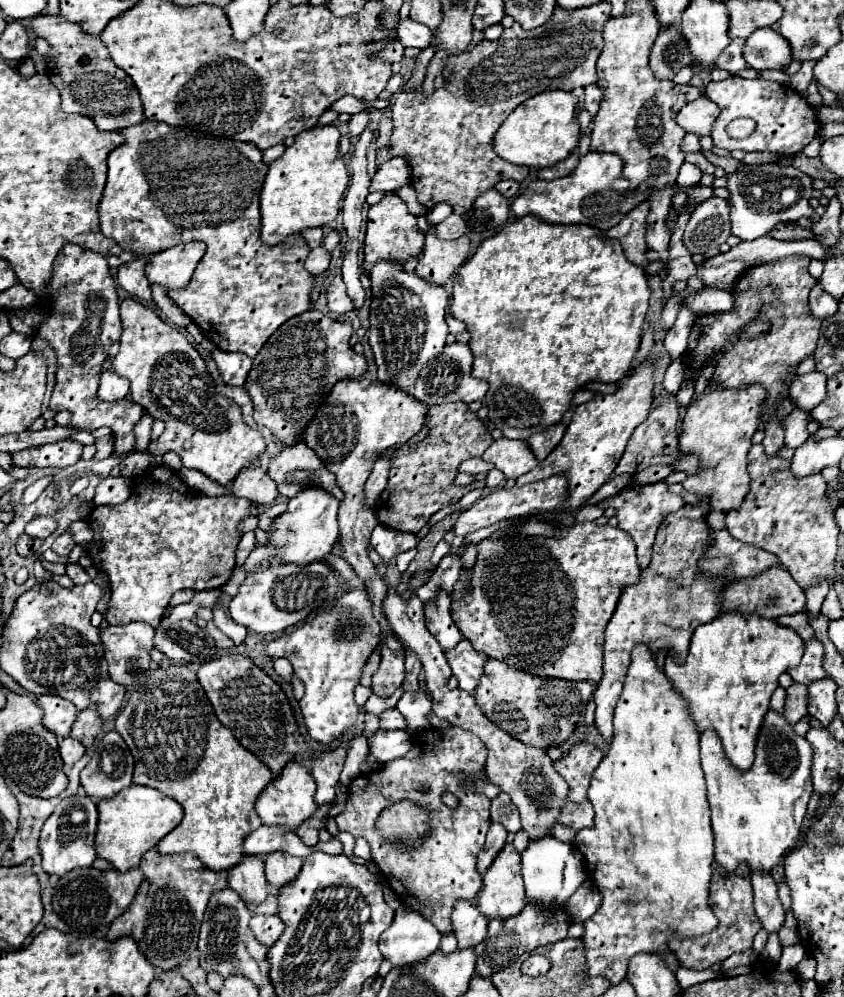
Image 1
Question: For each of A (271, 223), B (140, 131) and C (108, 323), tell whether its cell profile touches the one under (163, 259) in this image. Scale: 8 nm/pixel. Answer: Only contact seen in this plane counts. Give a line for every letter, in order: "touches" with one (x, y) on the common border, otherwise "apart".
A: apart
B: touches (195, 267)
C: apart

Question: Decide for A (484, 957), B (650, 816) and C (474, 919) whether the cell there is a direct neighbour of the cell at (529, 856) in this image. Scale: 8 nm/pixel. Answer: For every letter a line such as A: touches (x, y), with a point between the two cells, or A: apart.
A: touches (540, 916)
B: touches (583, 858)
C: apart

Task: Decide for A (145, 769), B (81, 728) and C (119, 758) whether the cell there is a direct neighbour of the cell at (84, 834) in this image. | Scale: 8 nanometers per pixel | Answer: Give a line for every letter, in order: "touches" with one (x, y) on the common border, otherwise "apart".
A: apart
B: apart
C: touches (91, 798)

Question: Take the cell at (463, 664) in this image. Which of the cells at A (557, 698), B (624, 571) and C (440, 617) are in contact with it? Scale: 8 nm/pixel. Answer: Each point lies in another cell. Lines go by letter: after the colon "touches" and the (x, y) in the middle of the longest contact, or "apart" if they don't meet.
A: touches (481, 675)
B: touches (475, 648)
C: touches (455, 645)

